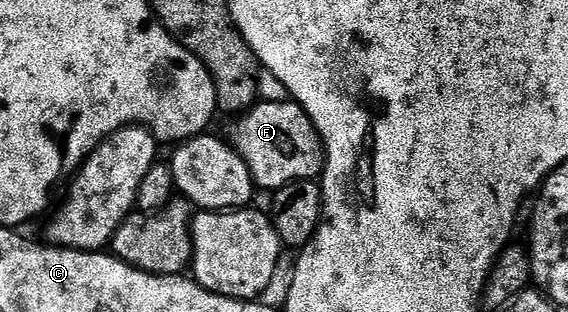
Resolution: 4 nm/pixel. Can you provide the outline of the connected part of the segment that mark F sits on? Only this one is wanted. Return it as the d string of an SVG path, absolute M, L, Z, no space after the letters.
M257 102L239 117L230 143L244 161L257 189L275 190L295 180L316 180L324 171L324 143L314 122L295 102Z

